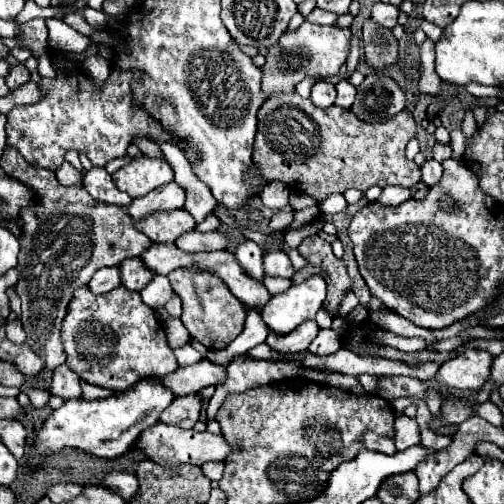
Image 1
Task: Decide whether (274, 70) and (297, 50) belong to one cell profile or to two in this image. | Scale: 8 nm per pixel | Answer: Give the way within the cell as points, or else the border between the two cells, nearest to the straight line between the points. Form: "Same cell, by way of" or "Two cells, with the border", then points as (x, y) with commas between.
Same cell, by way of (285, 59)

